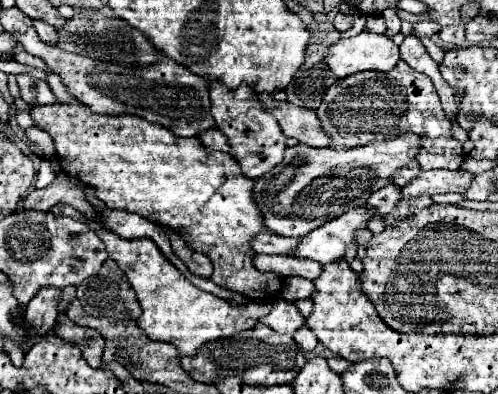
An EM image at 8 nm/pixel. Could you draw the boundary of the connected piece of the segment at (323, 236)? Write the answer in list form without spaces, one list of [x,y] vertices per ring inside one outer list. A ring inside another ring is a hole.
[[[368,208],[346,212],[344,216],[338,216],[336,220],[330,220],[328,224],[306,234],[292,256],[310,258],[322,264],[332,264],[346,256],[346,248],[350,244],[356,244],[356,232],[368,230],[370,220],[374,218],[388,218],[388,216],[382,216],[378,212],[368,212]]]

